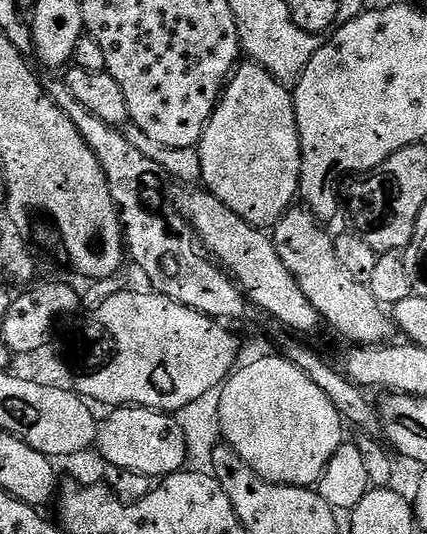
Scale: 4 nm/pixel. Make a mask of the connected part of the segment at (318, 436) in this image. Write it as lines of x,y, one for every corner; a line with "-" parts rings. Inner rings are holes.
276,354
271,358
264,358
261,362
251,366
240,366
220,386
219,422
224,443
255,470
267,482
272,484
286,484
296,488
313,488
320,481
325,472
331,454
339,450
339,446
346,439
346,429
335,406
331,406
331,398
299,370
290,360

